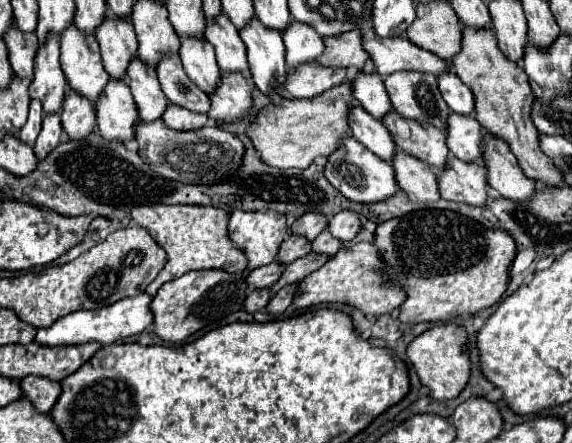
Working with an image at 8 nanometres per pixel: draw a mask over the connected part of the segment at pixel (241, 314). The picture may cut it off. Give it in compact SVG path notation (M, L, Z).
M208 269L208 271L190 271L174 281L164 283L156 297L150 303L154 315L154 335L168 343L182 343L196 331L214 325L214 329L230 325L230 323L266 323L276 317L268 315L266 311L246 313L244 299L246 299L246 273L226 273L222 269Z

